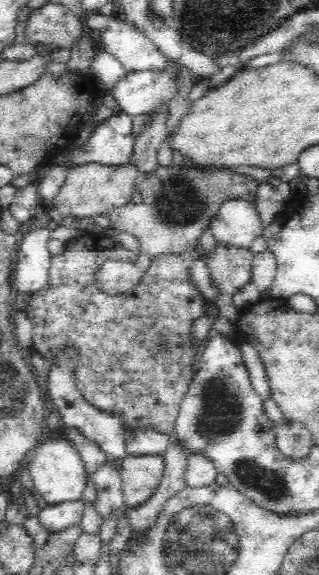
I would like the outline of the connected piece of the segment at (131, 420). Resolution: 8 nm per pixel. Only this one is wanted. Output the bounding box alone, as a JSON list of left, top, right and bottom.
[24,237,207,436]

